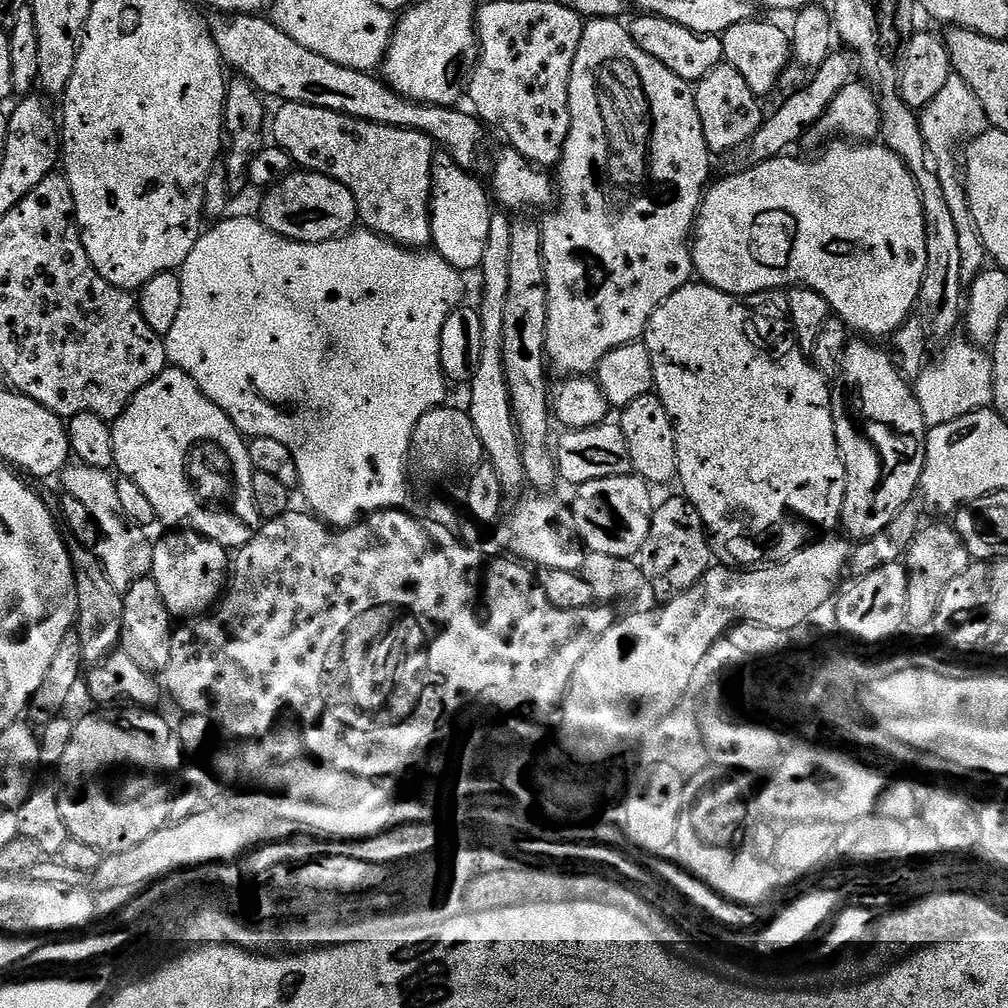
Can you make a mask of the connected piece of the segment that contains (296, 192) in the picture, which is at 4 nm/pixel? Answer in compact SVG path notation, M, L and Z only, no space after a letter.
M296 170L263 193L264 205L258 211L259 219L274 234L298 242L326 242L353 231L357 227L354 194L342 182L320 172Z

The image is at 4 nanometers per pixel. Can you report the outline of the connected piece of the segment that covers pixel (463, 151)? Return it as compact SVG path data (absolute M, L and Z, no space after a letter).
M233 15L221 20L214 28L220 57L229 69L237 68L240 71L237 73L265 97L277 96L280 102L329 108L382 126L418 130L431 136L462 167L473 167L486 128L471 111L459 112L461 109L456 106L447 108L407 100L383 79L375 80L372 72L350 70L338 66L338 62L330 62L330 58L322 58L322 54L314 54L314 50L306 50L306 46L294 42L290 34L282 34L282 30L263 15Z

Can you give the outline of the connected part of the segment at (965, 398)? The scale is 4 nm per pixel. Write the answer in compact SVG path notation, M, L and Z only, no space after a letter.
M952 338L943 345L940 357L933 359L914 382L914 391L918 398L918 406L922 406L922 418L929 428L937 428L943 424L954 422L971 412L989 407L992 402L992 358L981 345L972 343L967 338Z

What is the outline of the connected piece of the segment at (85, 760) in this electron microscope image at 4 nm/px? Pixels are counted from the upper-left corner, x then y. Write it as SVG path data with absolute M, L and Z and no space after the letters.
M139 706L100 710L97 716L77 719L75 725L74 738L70 738L70 746L58 765L59 783L62 785L60 805L69 837L103 854L130 850L130 846L146 842L150 834L169 823L170 788L164 785L163 776L167 772L179 773L182 768L180 741L176 738L173 725L168 725L156 710L145 710Z

